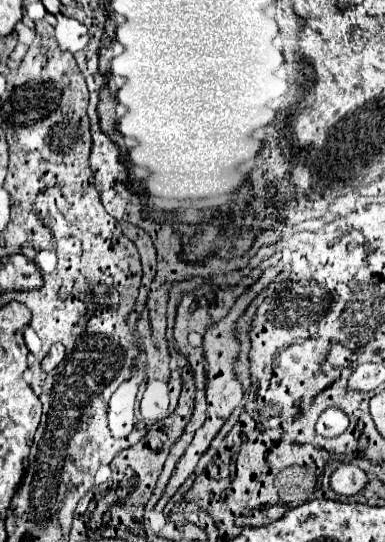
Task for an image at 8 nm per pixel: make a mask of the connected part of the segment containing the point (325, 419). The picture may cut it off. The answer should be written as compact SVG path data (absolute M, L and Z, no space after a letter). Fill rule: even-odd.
M330 407L320 415L316 429L318 429L318 435L322 437L338 437L348 429L348 423L350 423L348 415L342 409Z

